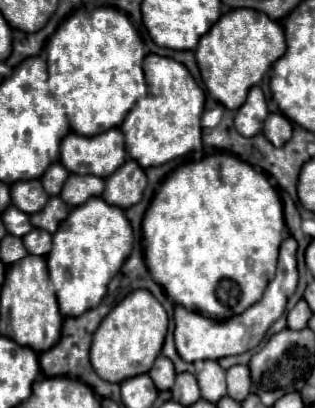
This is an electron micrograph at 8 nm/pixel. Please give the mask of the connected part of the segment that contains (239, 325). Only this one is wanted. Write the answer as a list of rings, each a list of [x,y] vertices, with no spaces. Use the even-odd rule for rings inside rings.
[[[293,237],[285,239],[279,249],[279,263],[277,263],[277,273],[275,279],[267,285],[261,301],[251,305],[245,313],[231,317],[227,323],[225,321],[215,321],[201,317],[199,313],[187,311],[185,307],[175,307],[175,347],[177,353],[183,361],[217,361],[221,357],[231,357],[231,355],[241,355],[245,351],[251,351],[253,347],[259,345],[259,341],[265,337],[267,329],[283,315],[287,299],[295,293],[297,289],[297,241]]]

